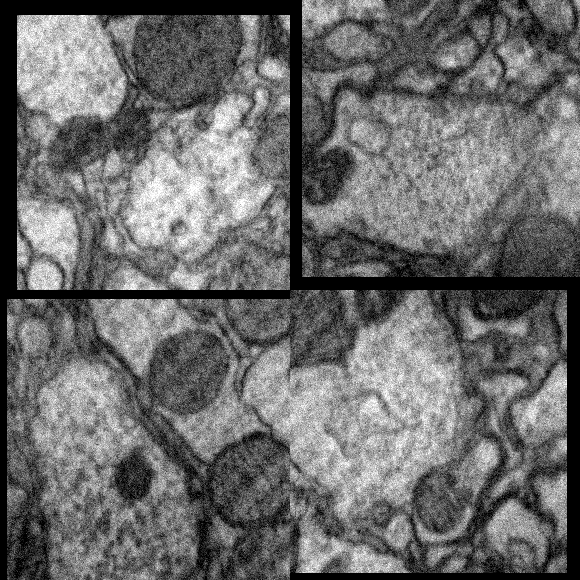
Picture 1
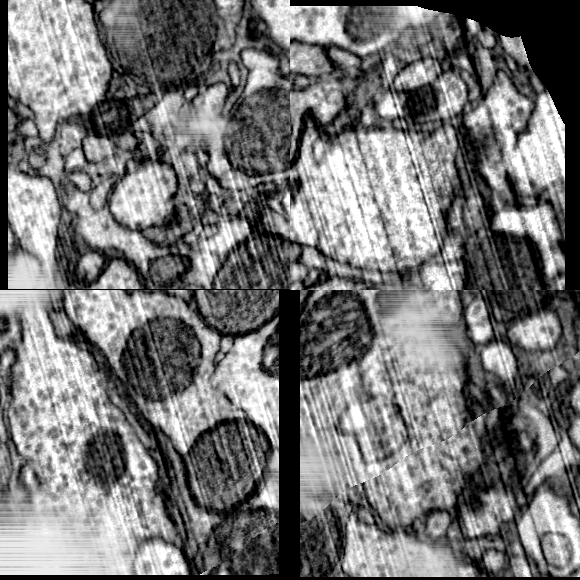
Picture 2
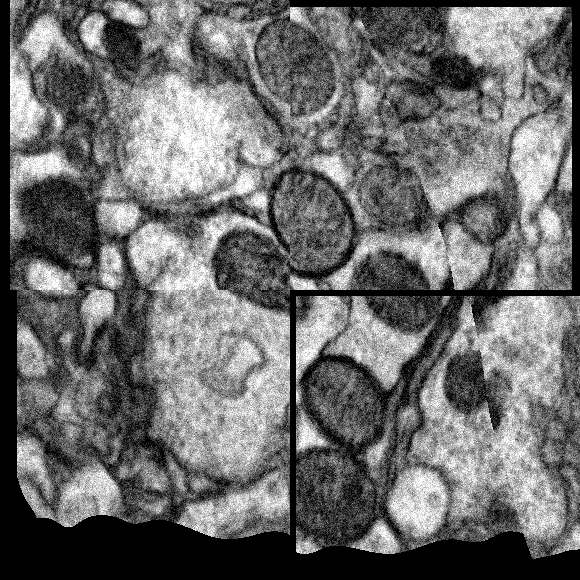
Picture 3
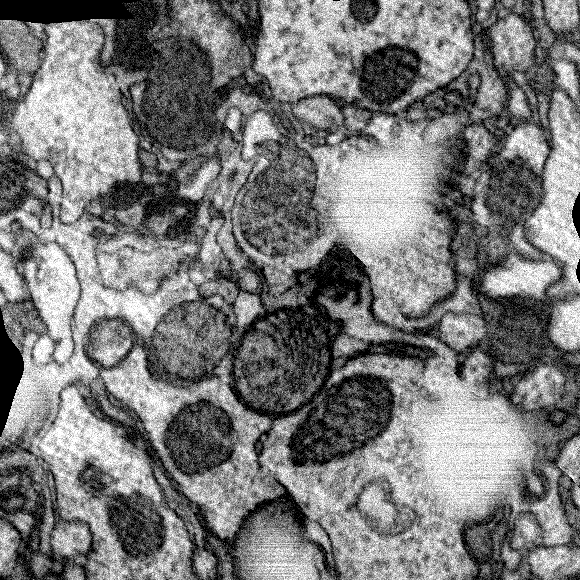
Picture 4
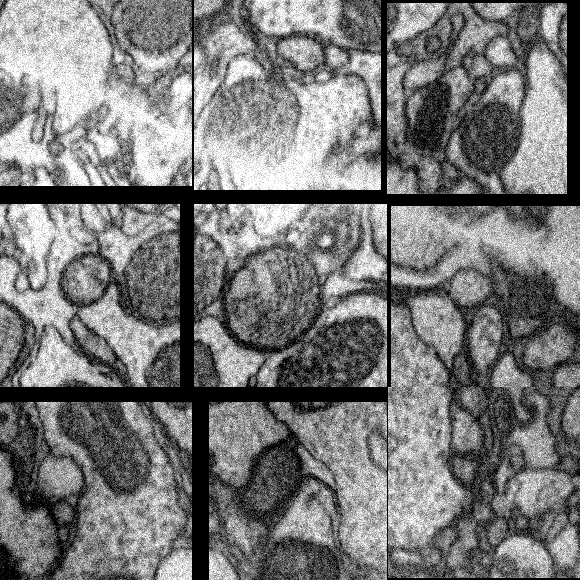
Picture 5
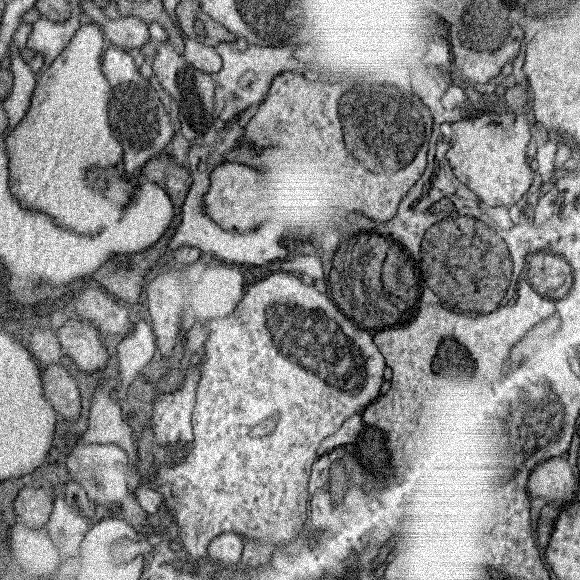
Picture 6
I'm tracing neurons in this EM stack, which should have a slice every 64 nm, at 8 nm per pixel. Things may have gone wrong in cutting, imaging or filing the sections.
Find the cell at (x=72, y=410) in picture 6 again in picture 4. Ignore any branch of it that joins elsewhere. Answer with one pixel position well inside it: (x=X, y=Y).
(x=573, y=466)

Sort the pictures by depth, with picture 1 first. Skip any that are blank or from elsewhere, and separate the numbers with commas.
1, 2, 3, 4, 5, 6

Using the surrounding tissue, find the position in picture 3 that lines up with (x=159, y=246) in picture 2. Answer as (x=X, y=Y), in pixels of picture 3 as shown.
(x=402, y=175)

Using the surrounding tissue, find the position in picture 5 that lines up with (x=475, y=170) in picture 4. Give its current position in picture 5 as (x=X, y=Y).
(x=453, y=115)

